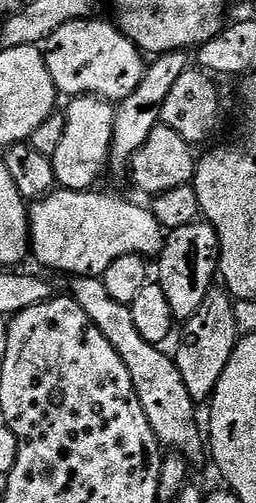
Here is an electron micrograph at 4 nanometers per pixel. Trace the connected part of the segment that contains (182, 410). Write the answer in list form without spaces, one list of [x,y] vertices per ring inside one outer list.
[[[80,277],[72,282],[70,295],[74,301],[83,307],[85,314],[100,328],[108,343],[115,348],[120,359],[132,378],[133,387],[136,389],[137,398],[148,415],[149,426],[161,447],[168,451],[182,454],[186,460],[196,463],[202,453],[206,451],[206,441],[198,427],[196,419],[196,402],[188,394],[188,389],[180,376],[179,367],[173,358],[163,348],[148,343],[133,322],[129,306],[114,301],[106,291],[101,278]]]

